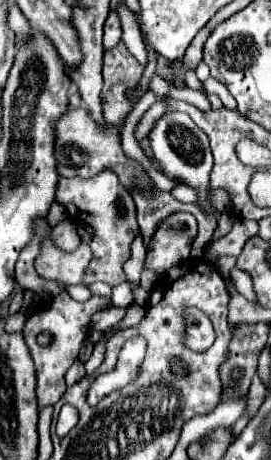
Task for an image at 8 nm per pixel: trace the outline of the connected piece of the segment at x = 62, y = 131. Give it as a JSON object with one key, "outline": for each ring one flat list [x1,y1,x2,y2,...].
{"outline":[[75,108,57,122,55,158,57,158,59,176,89,178,89,176,97,176,97,172,103,172,105,168,109,168,111,172,115,172,119,176,121,184,129,190,129,194,135,200,137,220,139,220,139,226,141,226,145,250,149,250,149,242,151,242,153,232,157,230,157,224,161,220,165,220,167,216,171,216,173,212,181,212,181,202,175,200,169,192,157,190,155,184,151,182,149,174,143,170,143,166,123,152,119,128,113,128,111,124,95,122,91,118,89,110,85,110,85,108]]}

